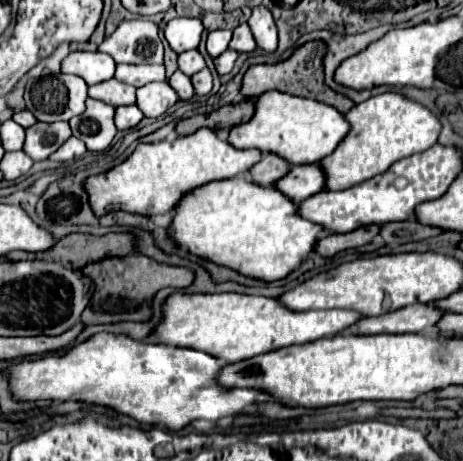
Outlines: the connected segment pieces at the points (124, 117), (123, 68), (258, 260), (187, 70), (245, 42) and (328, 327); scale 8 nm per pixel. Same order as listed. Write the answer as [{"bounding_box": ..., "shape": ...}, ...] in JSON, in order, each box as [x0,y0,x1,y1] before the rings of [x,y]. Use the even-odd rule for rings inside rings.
[{"bounding_box":[114,106,144,130],"shape":[[[120,106],[120,108],[116,108],[116,116],[114,116],[118,130],[130,130],[142,118],[144,118],[144,114],[142,114],[142,110],[138,106]]]},{"bounding_box":[114,64,166,88],"shape":[[[118,64],[114,78],[118,78],[124,84],[132,84],[136,88],[148,82],[166,80],[164,66],[132,66],[132,64]]]},{"bounding_box":[172,176,322,282],"shape":[[[250,176],[218,180],[180,202],[172,222],[172,238],[200,258],[230,266],[246,276],[274,282],[296,270],[316,250],[322,226],[300,216],[300,204],[274,186],[260,186]]]},{"bounding_box":[178,50,206,76],"shape":[[[188,50],[178,56],[178,68],[188,76],[200,72],[204,66],[206,66],[206,62],[198,50]]]},{"bounding_box":[230,24,256,52],"shape":[[[240,24],[240,26],[234,30],[230,48],[236,50],[236,52],[254,52],[254,50],[256,50],[256,40],[254,40],[248,24]]]},{"bounding_box":[156,292,364,362],"shape":[[[174,292],[164,304],[164,314],[166,314],[164,322],[156,328],[156,334],[160,338],[158,342],[202,348],[202,352],[212,352],[214,356],[222,356],[222,360],[228,362],[248,360],[252,356],[266,354],[292,344],[306,344],[326,336],[338,336],[364,318],[364,314],[344,308],[294,312],[284,304],[280,304],[278,298],[248,296],[238,292],[222,292],[222,294]]]}]

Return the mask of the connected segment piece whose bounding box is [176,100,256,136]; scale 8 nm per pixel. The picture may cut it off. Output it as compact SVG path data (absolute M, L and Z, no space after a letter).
M244 100L244 102L238 102L238 104L230 104L230 106L222 106L220 110L204 116L204 114L198 114L198 116L192 116L188 120L180 120L176 124L176 132L180 136L186 136L186 132L196 132L198 128L206 126L206 128L214 128L214 130L224 130L228 132L230 128L242 124L242 122L248 122L252 116L254 116L254 102L252 100Z

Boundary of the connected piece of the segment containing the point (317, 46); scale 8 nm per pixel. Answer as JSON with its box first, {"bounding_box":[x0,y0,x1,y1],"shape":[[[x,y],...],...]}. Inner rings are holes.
{"bounding_box":[242,40,354,114],"shape":[[[314,40],[314,42],[306,42],[302,46],[298,46],[294,50],[294,54],[278,64],[258,64],[258,66],[250,66],[248,72],[244,74],[242,80],[242,94],[246,98],[256,98],[264,92],[270,90],[280,90],[286,94],[294,94],[294,96],[304,96],[304,98],[314,98],[320,102],[326,102],[330,106],[334,106],[336,110],[340,110],[342,114],[346,114],[354,102],[348,96],[342,96],[338,92],[334,92],[330,86],[324,84],[324,56],[326,56],[326,42],[322,40]]]}

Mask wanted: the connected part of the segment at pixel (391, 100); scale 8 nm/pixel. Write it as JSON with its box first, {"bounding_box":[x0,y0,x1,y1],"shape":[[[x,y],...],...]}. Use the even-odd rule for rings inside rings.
{"bounding_box":[320,92,442,190],"shape":[[[384,92],[356,104],[346,114],[346,120],[352,124],[352,132],[348,132],[344,144],[340,144],[332,156],[326,156],[324,162],[320,162],[324,168],[328,168],[328,190],[352,188],[376,174],[386,172],[394,162],[432,148],[442,130],[436,114],[432,114],[420,102],[396,92]]]}

